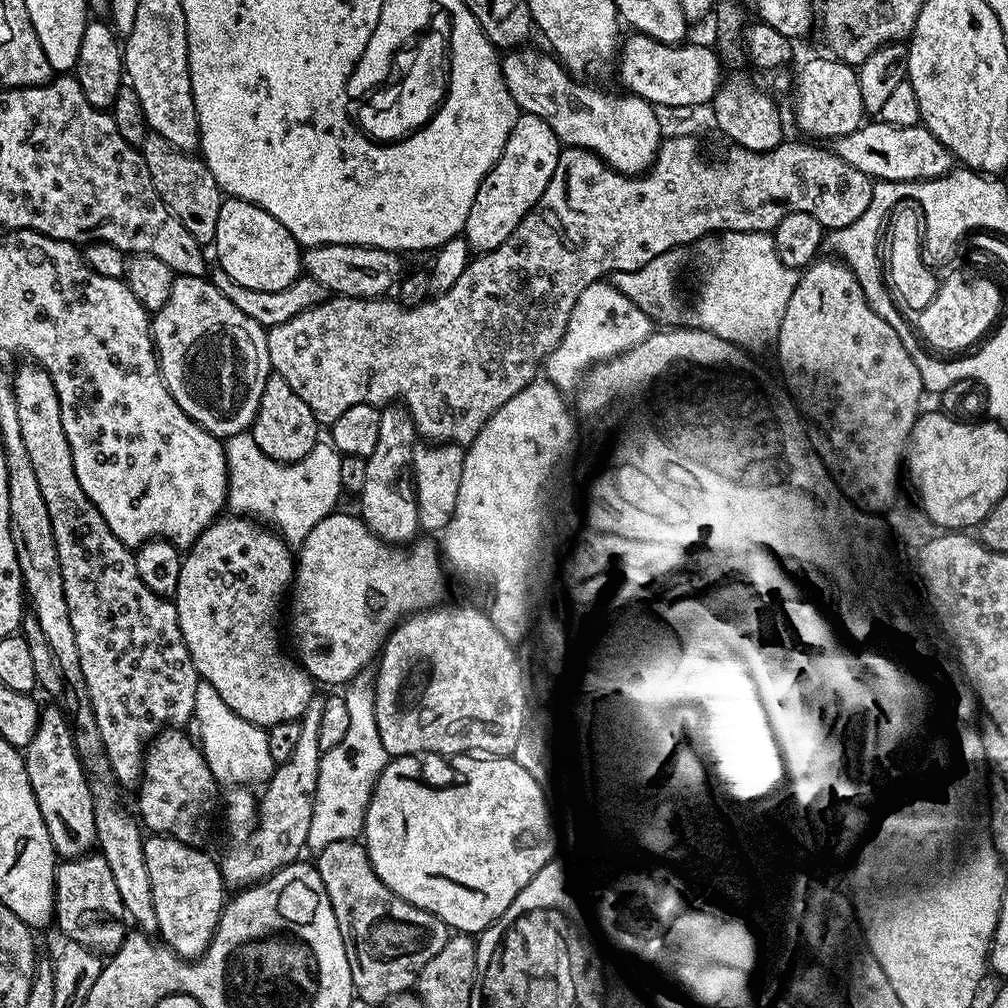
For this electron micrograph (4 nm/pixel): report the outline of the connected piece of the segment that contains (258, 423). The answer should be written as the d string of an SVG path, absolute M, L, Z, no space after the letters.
M273 374L269 376L266 387L262 390L262 402L258 406L258 414L250 431L262 454L283 464L293 464L306 458L306 454L314 450L319 437L316 435L322 432L322 428L317 424L310 406L306 406L306 402L302 402L302 398L298 398L298 394L290 390L290 382Z

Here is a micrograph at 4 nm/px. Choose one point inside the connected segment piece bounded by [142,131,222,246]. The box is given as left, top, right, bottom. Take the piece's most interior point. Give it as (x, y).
(183, 181)

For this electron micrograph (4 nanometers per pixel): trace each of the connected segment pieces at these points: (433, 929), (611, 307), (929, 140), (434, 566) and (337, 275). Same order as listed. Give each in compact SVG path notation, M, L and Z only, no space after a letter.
M330 842L315 859L314 867L326 886L346 946L355 995L369 1006L383 1006L392 997L405 995L415 985L422 966L446 946L448 925L390 891L373 870L363 843Z
M607 279L596 280L586 286L582 294L578 294L578 302L574 302L574 308L570 310L570 318L558 346L544 359L543 375L559 392L571 393L592 365L620 356L651 336L653 331L652 317L647 316L637 304L630 302L622 290L618 290Z
M865 122L858 130L854 130L845 136L839 136L834 141L834 151L842 162L850 162L854 170L862 170L862 174L872 177L873 181L881 180L936 180L939 176L945 176L954 168L952 152L942 144L923 123L914 126L890 126L883 122Z
M343 510L331 512L314 526L314 530L310 530L310 534L306 534L294 564L290 601L292 632L296 635L294 656L313 681L347 685L354 674L365 671L377 659L389 632L405 619L406 614L437 607L443 601L440 599L444 596L446 568L442 563L442 553L433 541L431 544L428 540L419 540L411 545L412 552L404 553L403 547L378 539L359 515L352 513L351 516Z
M320 244L303 253L302 268L314 282L321 284L329 293L338 296L363 296L380 298L397 287L400 277L405 275L406 267L401 253L367 248L353 244Z

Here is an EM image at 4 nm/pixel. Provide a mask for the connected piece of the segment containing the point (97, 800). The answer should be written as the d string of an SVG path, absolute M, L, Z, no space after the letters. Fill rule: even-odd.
M108 780L91 781L98 852L106 858L106 866L110 866L110 874L114 874L114 883L118 886L118 895L122 898L127 919L131 923L133 920L135 923L133 925L139 931L152 936L157 933L157 915L154 914L154 894L150 894L150 874L146 874L145 837L140 836L141 825L134 816L132 821L131 814L120 805L120 800L116 797L117 789L113 781Z

